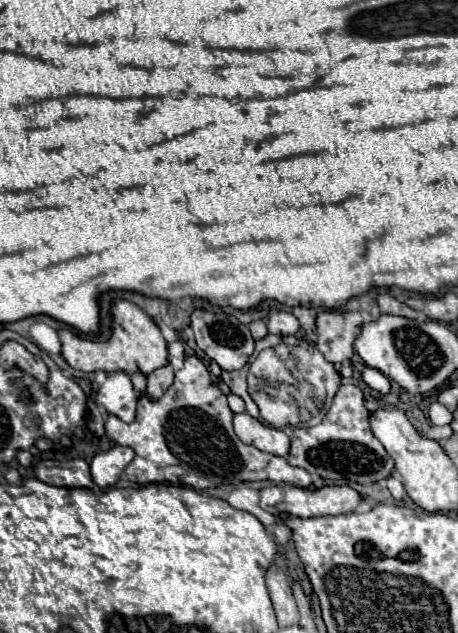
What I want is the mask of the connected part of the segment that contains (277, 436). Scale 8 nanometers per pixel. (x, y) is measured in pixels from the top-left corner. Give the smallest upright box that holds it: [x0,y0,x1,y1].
[234,413,290,457]

